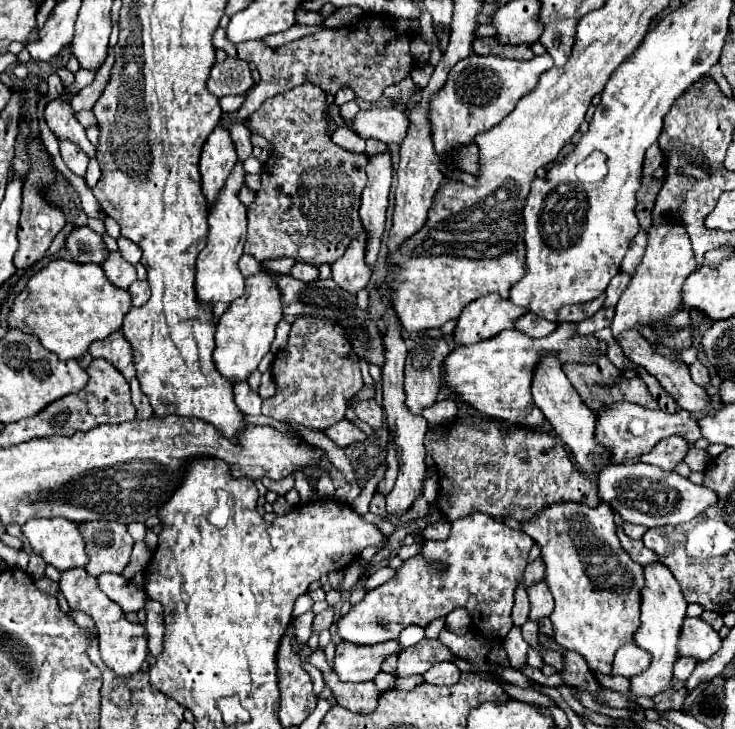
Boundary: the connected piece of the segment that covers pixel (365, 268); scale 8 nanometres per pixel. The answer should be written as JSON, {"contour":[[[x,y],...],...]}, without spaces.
{"contour":[[[362,230],[352,240],[344,256],[332,264],[332,280],[342,290],[352,292],[352,294],[366,288],[372,276],[372,268],[366,264],[366,240],[368,240],[368,234],[366,230]]]}

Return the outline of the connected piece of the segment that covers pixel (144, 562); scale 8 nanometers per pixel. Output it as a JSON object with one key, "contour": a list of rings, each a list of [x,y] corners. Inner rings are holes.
{"contour":[[[143,541],[135,542],[131,554],[130,564],[128,564],[124,569],[123,576],[129,580],[135,573],[144,571],[148,566],[151,558],[152,555],[147,550],[145,543]]]}

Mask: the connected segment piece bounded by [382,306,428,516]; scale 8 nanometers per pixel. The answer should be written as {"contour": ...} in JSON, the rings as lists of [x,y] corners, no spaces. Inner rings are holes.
{"contour":[[[388,306],[386,312],[386,322],[388,322],[388,332],[384,336],[386,342],[386,364],[382,368],[382,396],[384,396],[384,412],[388,416],[388,430],[392,436],[392,442],[396,446],[398,452],[398,462],[400,462],[400,472],[394,484],[394,490],[388,494],[388,514],[400,516],[404,514],[412,502],[416,500],[416,496],[422,492],[422,480],[424,480],[424,472],[426,472],[426,446],[424,446],[424,436],[426,436],[426,420],[422,416],[412,416],[412,412],[404,406],[404,390],[402,390],[402,382],[404,382],[404,360],[406,360],[406,344],[400,336],[400,326],[398,326],[398,316],[394,314],[394,310]]]}

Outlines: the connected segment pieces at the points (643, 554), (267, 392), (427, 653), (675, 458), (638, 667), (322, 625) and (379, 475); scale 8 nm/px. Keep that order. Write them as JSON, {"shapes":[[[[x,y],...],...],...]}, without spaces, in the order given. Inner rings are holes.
{"shapes":[[[[618,528],[618,538],[620,538],[620,542],[622,542],[622,548],[630,554],[630,558],[632,558],[634,562],[638,562],[638,564],[642,564],[642,566],[648,564],[648,562],[656,562],[656,554],[652,554],[652,550],[648,550],[648,548],[642,544],[642,540],[632,540],[632,538],[628,538],[622,528]]],[[[259,368],[258,370],[264,373],[264,378],[262,378],[260,388],[258,388],[258,396],[262,400],[266,400],[266,398],[270,398],[276,392],[276,384],[274,384],[274,378],[272,378],[272,372],[270,370],[260,370]]],[[[420,640],[416,646],[410,646],[400,652],[396,676],[412,676],[412,674],[424,674],[432,664],[444,662],[444,660],[456,660],[456,656],[440,642],[440,640]]],[[[670,436],[658,442],[648,454],[644,454],[640,462],[658,466],[662,470],[674,470],[674,466],[684,460],[686,452],[688,452],[688,442],[682,436]]],[[[628,642],[620,646],[614,658],[614,668],[612,676],[624,676],[624,678],[634,678],[640,672],[644,672],[650,666],[650,656],[646,650],[638,648],[634,642]]],[[[326,608],[324,612],[316,614],[316,618],[314,618],[314,630],[322,632],[322,630],[330,628],[332,622],[334,622],[334,612],[332,612],[332,608]]],[[[386,462],[379,465],[374,477],[367,482],[365,487],[361,490],[359,496],[354,500],[352,508],[360,515],[364,515],[369,512],[369,505],[375,493],[376,486],[378,482],[384,477],[386,472],[385,467],[387,469]]]]}

